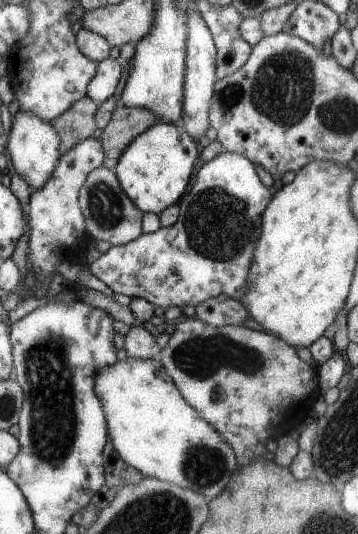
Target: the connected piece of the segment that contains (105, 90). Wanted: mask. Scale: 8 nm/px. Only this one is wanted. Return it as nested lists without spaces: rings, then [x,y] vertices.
[[[110,57],[98,63],[97,72],[94,72],[87,87],[87,97],[90,100],[101,103],[114,94],[122,63],[119,58],[111,59]]]

